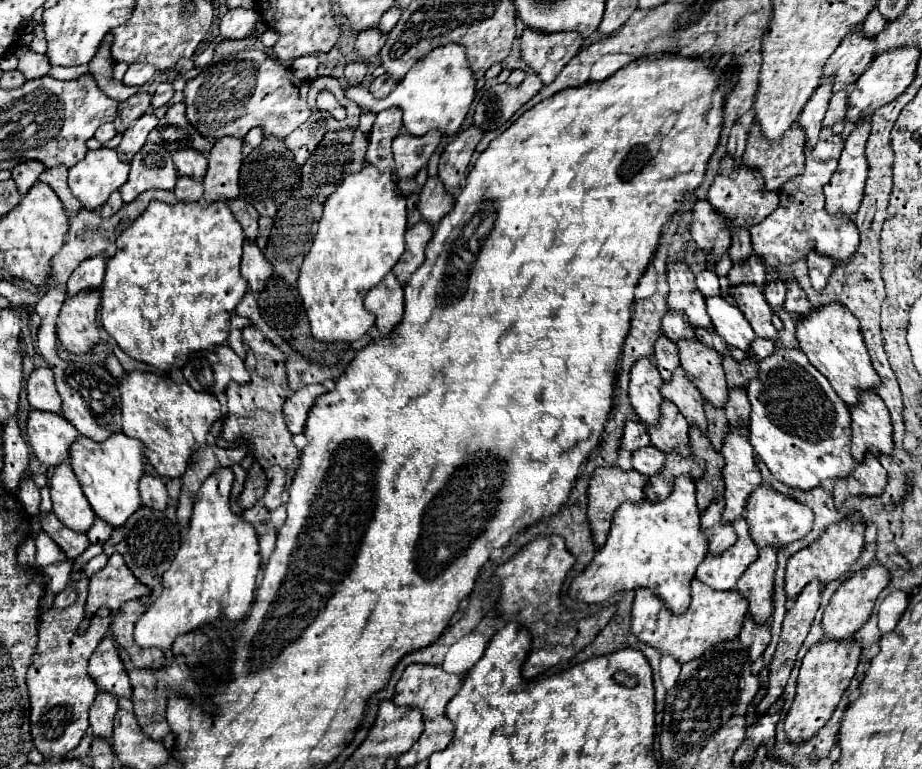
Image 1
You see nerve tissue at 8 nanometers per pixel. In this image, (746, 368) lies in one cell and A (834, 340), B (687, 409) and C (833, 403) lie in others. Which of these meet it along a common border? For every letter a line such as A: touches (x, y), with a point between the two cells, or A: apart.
A: apart
B: apart
C: touches (755, 377)

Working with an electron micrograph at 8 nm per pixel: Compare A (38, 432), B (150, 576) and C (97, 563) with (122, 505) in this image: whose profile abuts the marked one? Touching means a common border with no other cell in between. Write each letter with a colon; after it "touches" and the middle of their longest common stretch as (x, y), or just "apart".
A: touches (70, 446)
B: touches (127, 517)
C: apart

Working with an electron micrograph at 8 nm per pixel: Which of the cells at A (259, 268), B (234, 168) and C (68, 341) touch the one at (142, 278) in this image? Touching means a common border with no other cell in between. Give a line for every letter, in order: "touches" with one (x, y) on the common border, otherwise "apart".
A: touches (239, 268)
B: touches (213, 202)
C: touches (100, 300)

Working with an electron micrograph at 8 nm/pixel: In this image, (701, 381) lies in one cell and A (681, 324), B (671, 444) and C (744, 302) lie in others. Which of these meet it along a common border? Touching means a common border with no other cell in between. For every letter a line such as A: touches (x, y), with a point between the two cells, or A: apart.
A: touches (685, 340)
B: apart
C: apart

